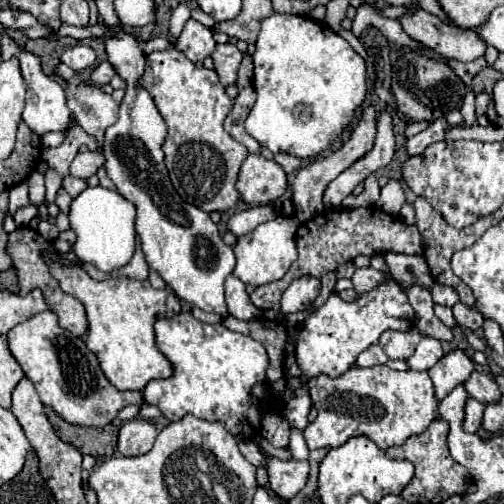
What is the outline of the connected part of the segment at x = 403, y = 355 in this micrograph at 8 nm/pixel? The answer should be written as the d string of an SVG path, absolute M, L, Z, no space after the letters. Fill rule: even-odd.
M412 327L410 331L384 331L380 337L380 347L384 349L384 353L388 355L388 359L408 359L418 341L420 341L420 331L416 327Z

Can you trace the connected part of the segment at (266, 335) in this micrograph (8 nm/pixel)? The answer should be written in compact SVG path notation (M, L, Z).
M226 317L222 323L232 331L250 335L252 339L260 341L266 347L268 357L270 357L270 367L266 371L268 383L274 383L276 379L280 379L284 375L284 343L286 343L288 335L286 335L286 327L282 323L268 325L262 319L240 321L236 317Z

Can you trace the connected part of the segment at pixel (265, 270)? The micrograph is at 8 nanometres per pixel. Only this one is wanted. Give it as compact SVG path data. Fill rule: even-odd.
M276 217L268 223L258 225L252 233L240 237L234 245L236 253L236 269L234 275L248 285L266 285L272 281L278 281L286 275L292 261L296 259L296 231L298 231L298 219L296 217Z

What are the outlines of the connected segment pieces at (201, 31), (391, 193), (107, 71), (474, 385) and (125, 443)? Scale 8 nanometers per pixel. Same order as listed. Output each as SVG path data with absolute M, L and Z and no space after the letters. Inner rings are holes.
M194 19L186 21L186 25L176 41L176 49L182 51L194 63L204 61L214 51L214 45L216 45L216 41L212 37L212 31Z
M390 181L384 189L382 189L382 195L378 199L378 207L384 211L384 213L390 213L390 215L398 215L398 211L402 209L402 205L406 203L406 197L402 195L402 183L398 181Z
M104 61L104 63L100 63L90 75L88 75L88 81L90 81L90 85L106 85L110 79L112 79L112 75L114 75L114 69L112 69L112 65L108 63L108 61Z
M474 371L466 381L464 381L466 391L470 393L470 397L482 401L482 403L496 403L500 401L500 387L496 385L494 377L490 377L488 373L478 373Z
M132 419L120 427L118 433L118 451L128 457L144 455L152 449L156 441L156 427L148 421Z

